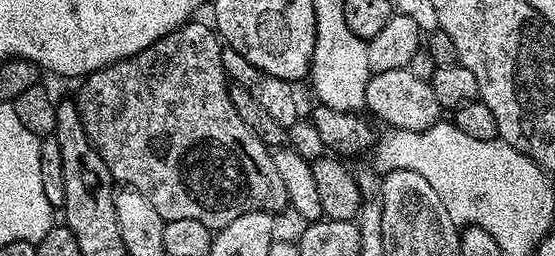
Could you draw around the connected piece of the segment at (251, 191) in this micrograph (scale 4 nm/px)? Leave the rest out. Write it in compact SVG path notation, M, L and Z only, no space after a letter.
M197 18L190 19L168 32L166 36L160 36L154 44L147 46L139 54L128 56L125 60L116 60L106 68L101 68L84 77L80 81L81 90L78 96L75 96L75 103L80 112L80 121L83 122L83 130L87 130L87 138L93 143L93 148L99 154L99 158L107 162L107 170L113 175L114 180L119 176L125 176L125 182L133 180L133 184L137 184L135 191L141 188L139 194L143 194L143 198L147 198L147 202L151 202L151 206L159 210L162 220L195 219L212 232L218 232L245 212L260 210L277 214L281 207L284 209L288 205L289 199L287 186L283 186L283 178L279 178L279 170L275 170L273 152L247 128L246 123L236 113L235 106L232 105L229 97L230 83L227 81L225 67L221 61L223 44L216 31L208 23L206 24L200 24Z

